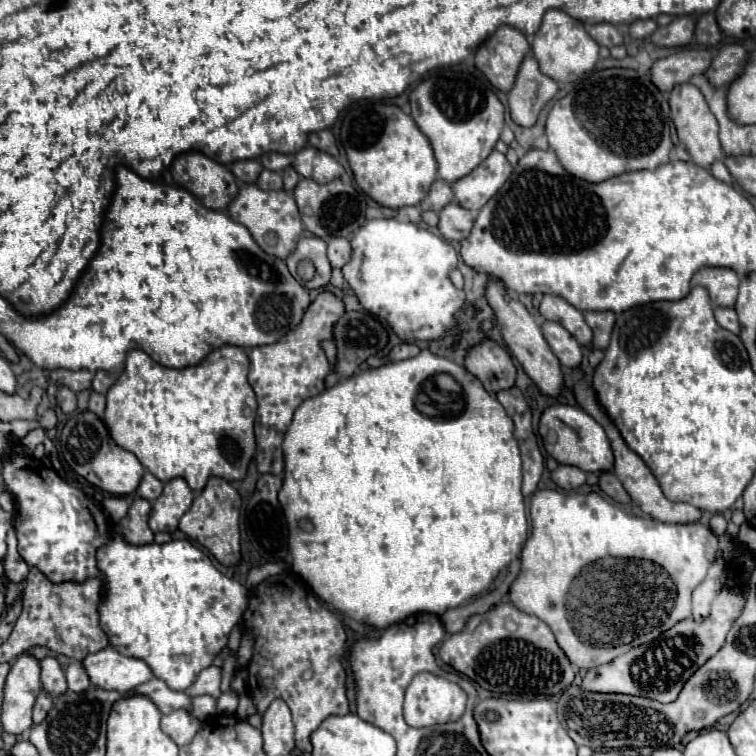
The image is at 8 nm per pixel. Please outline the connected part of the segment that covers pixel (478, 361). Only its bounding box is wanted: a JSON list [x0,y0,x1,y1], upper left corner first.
[464,338,516,392]

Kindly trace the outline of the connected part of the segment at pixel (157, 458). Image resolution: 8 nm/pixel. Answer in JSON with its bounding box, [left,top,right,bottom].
[104,346,256,492]

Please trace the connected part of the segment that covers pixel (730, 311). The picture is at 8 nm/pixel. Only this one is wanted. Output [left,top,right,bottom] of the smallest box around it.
[714,308,740,336]

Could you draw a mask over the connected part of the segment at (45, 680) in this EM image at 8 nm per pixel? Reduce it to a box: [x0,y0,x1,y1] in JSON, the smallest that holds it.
[40,658,68,698]

